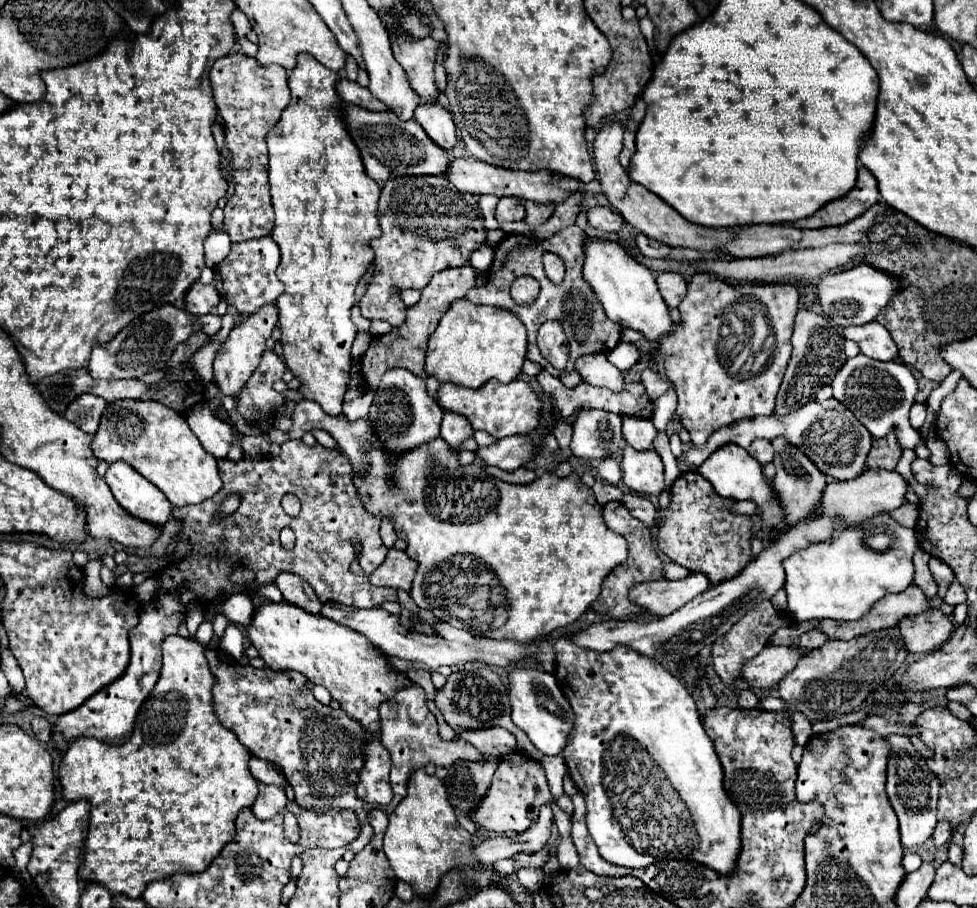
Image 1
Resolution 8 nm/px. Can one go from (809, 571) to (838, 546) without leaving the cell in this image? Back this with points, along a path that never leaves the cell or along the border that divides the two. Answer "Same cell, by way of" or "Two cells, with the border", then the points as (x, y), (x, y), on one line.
Same cell, by way of (827, 564)

